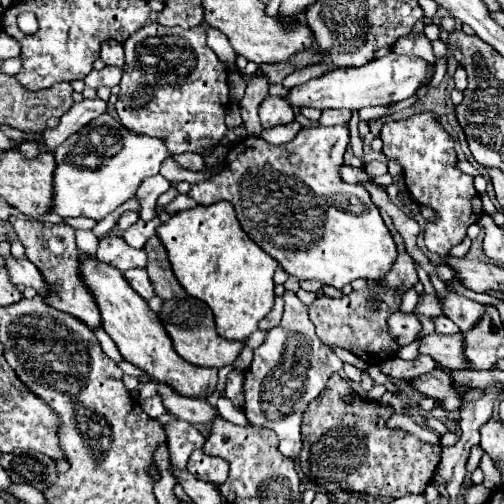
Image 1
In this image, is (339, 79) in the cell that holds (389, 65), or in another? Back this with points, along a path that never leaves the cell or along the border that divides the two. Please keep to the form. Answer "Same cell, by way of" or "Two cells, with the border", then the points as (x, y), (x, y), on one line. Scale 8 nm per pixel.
Same cell, by way of (367, 82)

